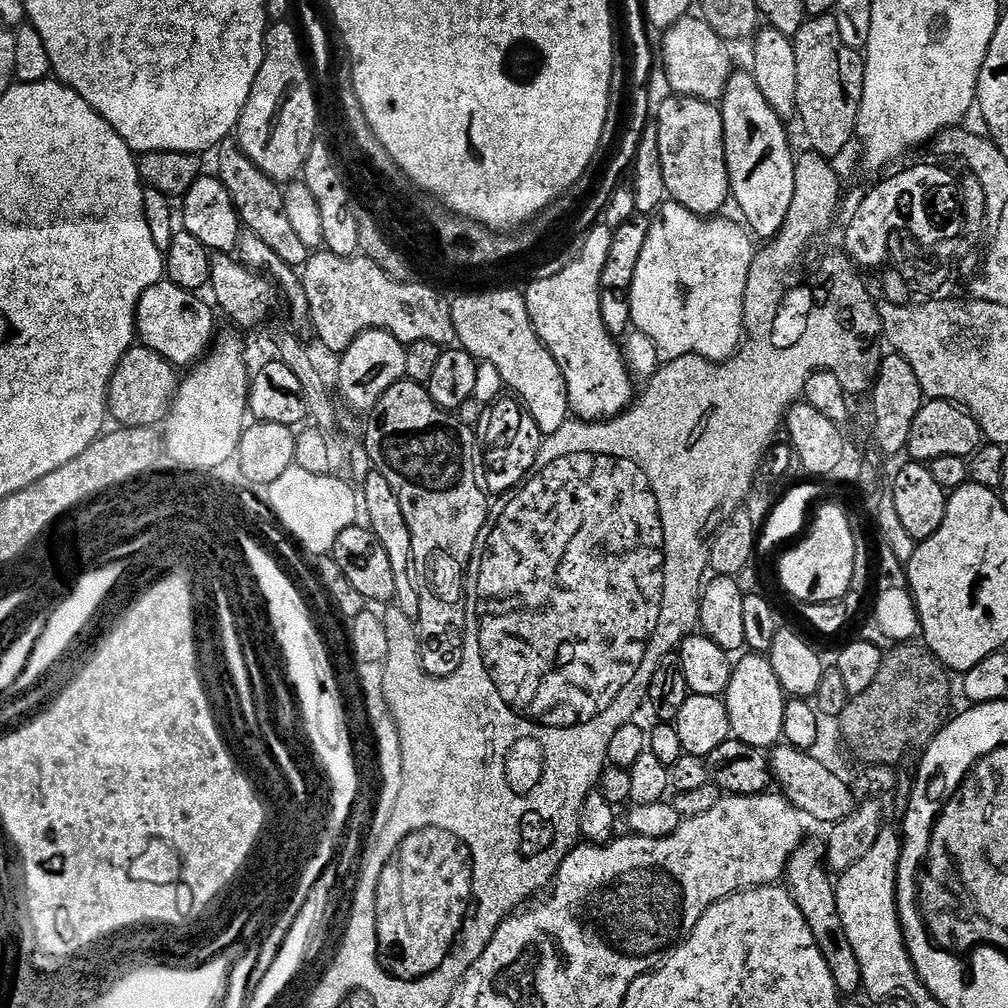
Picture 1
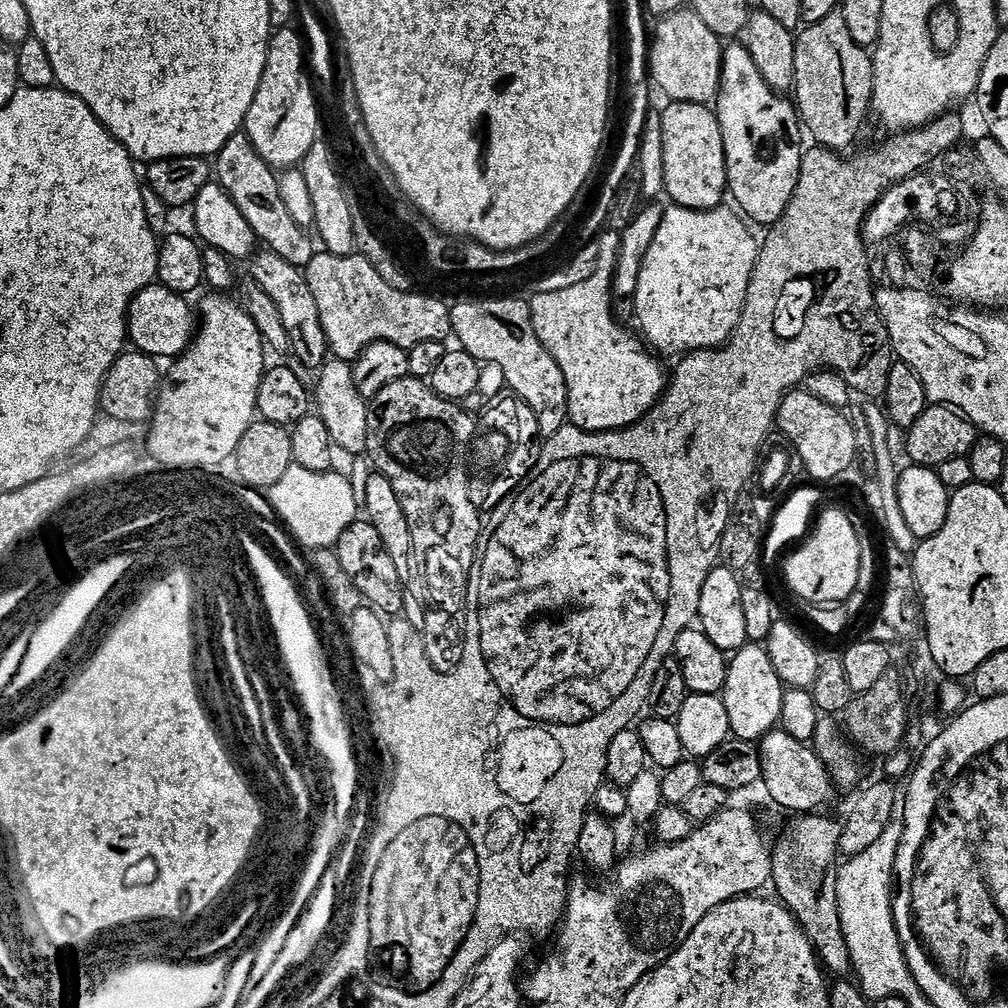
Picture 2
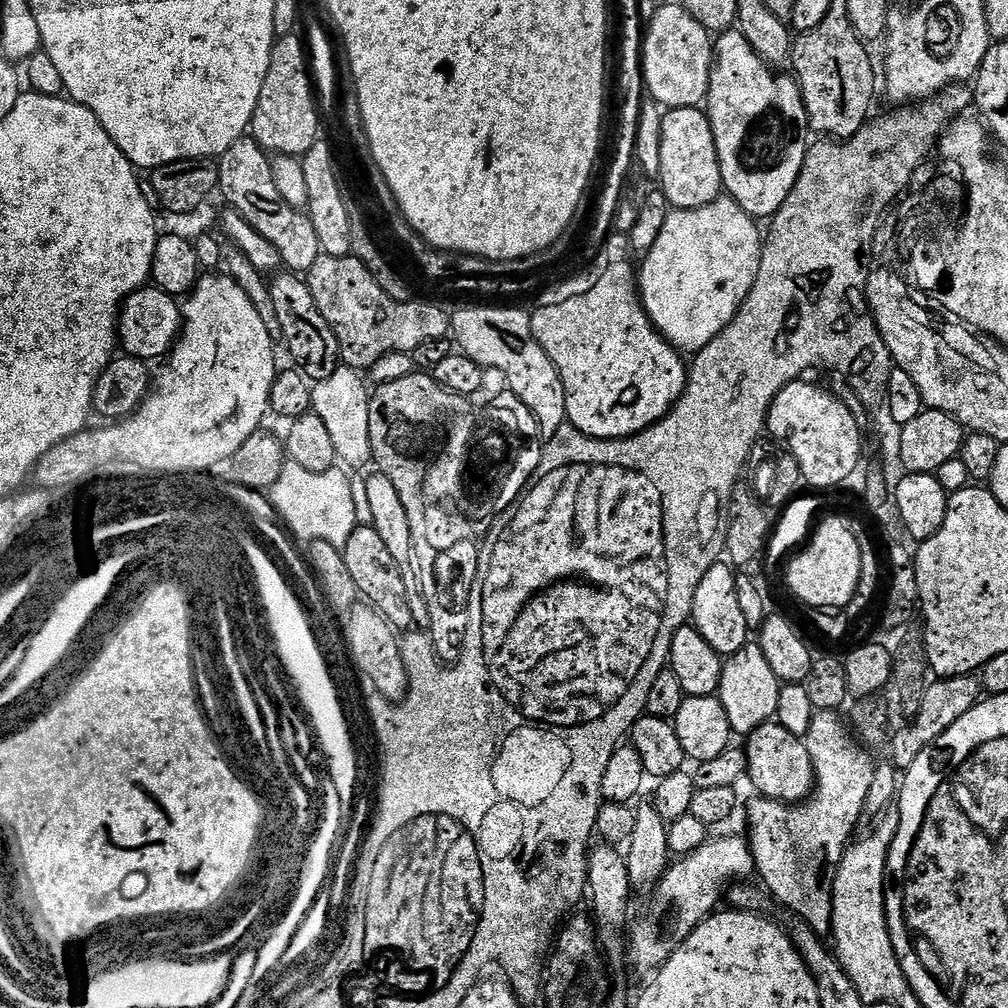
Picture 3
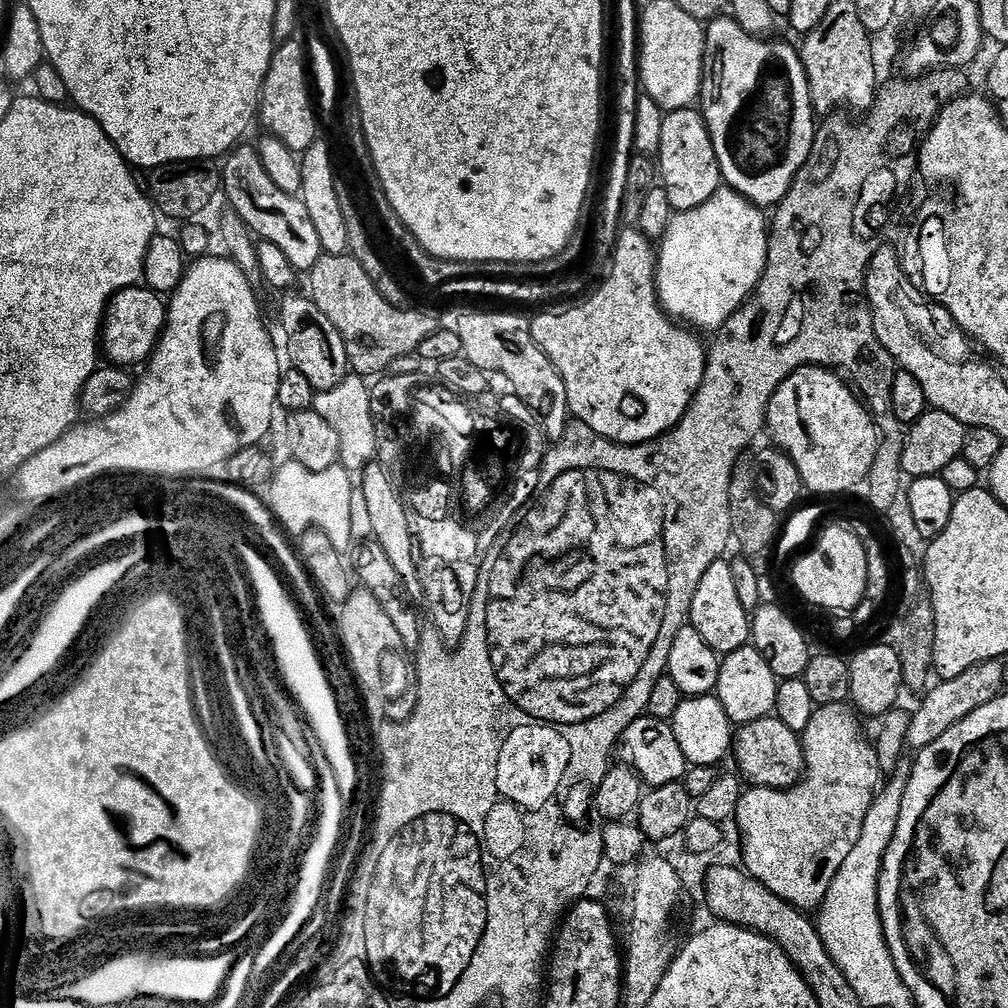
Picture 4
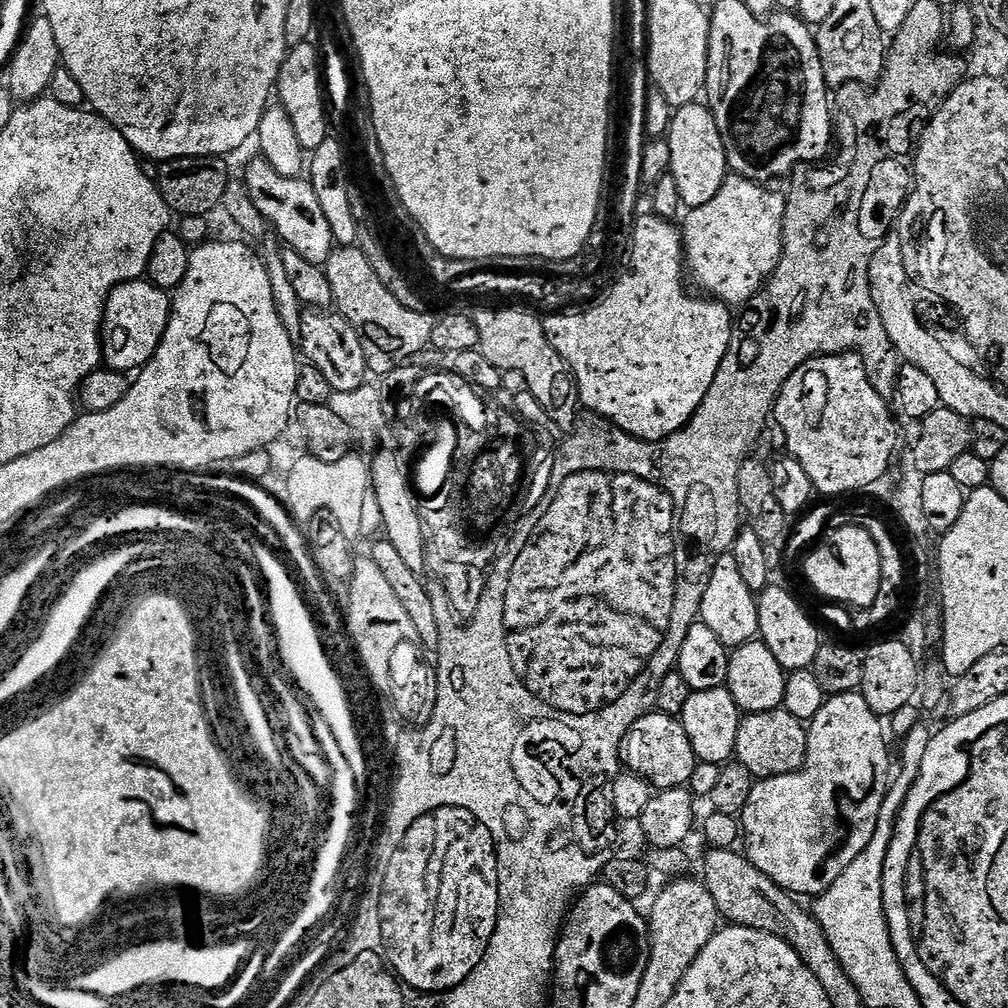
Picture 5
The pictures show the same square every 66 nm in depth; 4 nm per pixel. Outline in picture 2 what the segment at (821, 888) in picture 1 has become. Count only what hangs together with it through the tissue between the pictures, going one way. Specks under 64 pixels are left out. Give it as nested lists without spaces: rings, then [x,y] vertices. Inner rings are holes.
[[[800,814],[796,820],[780,836],[780,841],[775,841],[772,849],[772,879],[771,883],[776,884],[775,895],[785,908],[791,910],[796,921],[804,928],[816,950],[816,955],[820,957],[820,963],[829,973],[833,972],[833,977],[844,978],[852,972],[852,959],[850,950],[846,946],[846,934],[842,934],[842,918],[838,914],[838,902],[836,901],[836,856],[841,855],[840,850],[840,829],[841,825],[836,824],[828,814]]]

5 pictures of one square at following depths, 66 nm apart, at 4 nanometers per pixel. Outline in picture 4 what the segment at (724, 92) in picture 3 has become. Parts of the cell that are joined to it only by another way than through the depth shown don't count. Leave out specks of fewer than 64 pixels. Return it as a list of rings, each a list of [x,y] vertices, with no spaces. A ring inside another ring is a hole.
[[[722,16],[711,21],[705,31],[704,44],[704,82],[701,88],[700,104],[702,105],[702,115],[708,126],[709,136],[713,142],[714,154],[720,164],[720,174],[723,183],[727,187],[733,188],[741,196],[748,199],[751,204],[755,204],[761,210],[772,210],[781,204],[786,198],[790,186],[795,182],[795,176],[802,170],[804,163],[810,158],[812,147],[815,144],[816,130],[818,127],[818,113],[812,102],[812,91],[808,85],[808,75],[804,69],[804,64],[800,61],[799,49],[793,44],[786,42],[768,42],[766,38],[751,38],[743,35],[740,27],[733,17]]]

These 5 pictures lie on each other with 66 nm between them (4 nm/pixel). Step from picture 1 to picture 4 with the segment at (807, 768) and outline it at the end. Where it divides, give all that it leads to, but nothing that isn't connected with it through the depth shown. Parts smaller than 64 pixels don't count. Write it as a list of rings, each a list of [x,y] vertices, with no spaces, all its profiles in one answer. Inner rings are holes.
[[[773,714],[763,716],[749,724],[741,724],[734,732],[734,757],[736,764],[740,767],[739,775],[743,777],[749,785],[758,788],[792,788],[802,779],[804,775],[804,745],[801,737],[786,726],[785,722]]]

